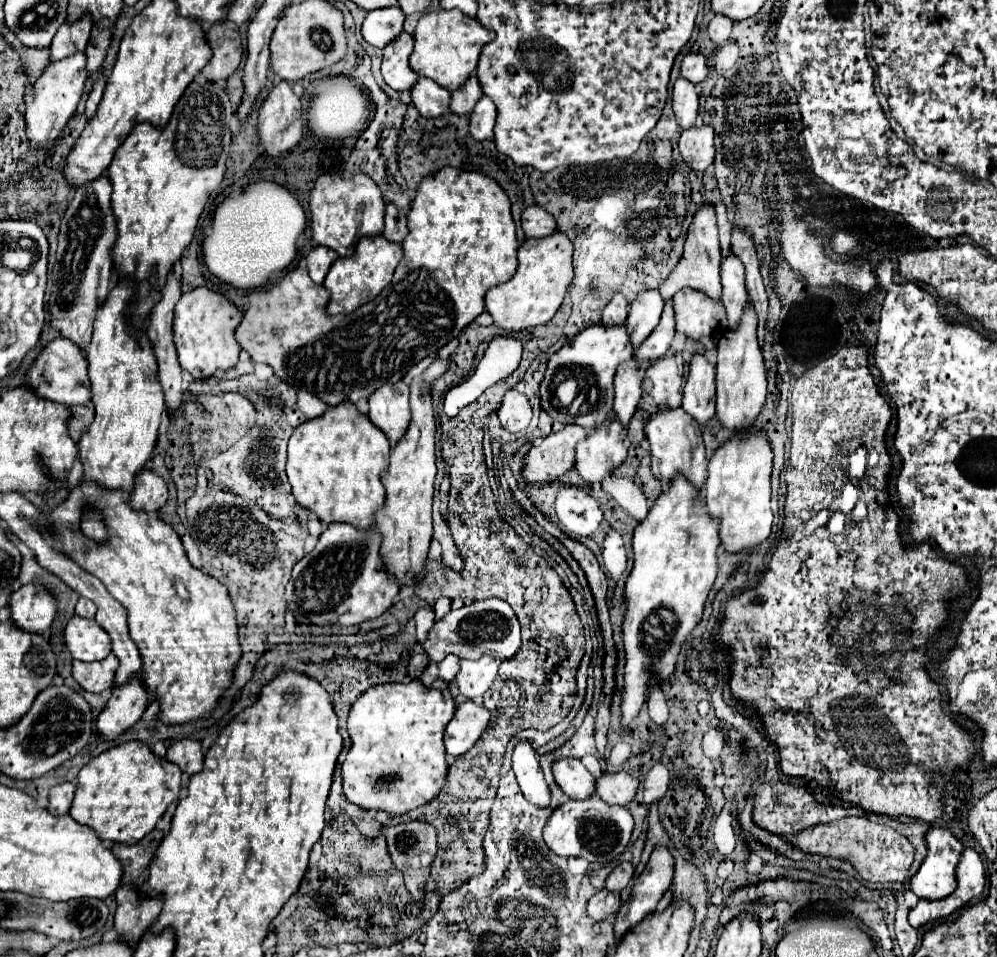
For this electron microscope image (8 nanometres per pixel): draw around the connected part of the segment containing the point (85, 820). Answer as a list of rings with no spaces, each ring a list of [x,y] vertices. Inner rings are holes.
[[[128,741],[110,747],[98,757],[92,757],[80,769],[76,785],[70,781],[54,785],[48,795],[48,811],[52,815],[66,815],[70,809],[70,817],[76,823],[88,825],[104,841],[138,843],[146,833],[154,829],[166,807],[178,799],[180,777],[182,771],[176,767],[176,763],[154,755],[152,749],[142,741]]]

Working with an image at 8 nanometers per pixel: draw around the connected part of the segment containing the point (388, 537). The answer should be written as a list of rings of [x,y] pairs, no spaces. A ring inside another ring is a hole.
[[[434,359],[430,367],[410,383],[410,409],[412,419],[402,439],[392,447],[390,465],[382,473],[382,485],[386,489],[386,501],[376,513],[376,525],[382,533],[382,557],[388,569],[396,575],[400,585],[406,581],[406,571],[412,571],[416,579],[422,579],[422,565],[428,557],[432,539],[432,495],[436,477],[434,457],[434,431],[436,419],[432,409],[432,383],[448,371],[450,359]]]

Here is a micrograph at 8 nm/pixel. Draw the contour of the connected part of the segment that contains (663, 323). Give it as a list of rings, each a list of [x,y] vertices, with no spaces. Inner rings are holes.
[[[666,301],[658,327],[634,353],[634,361],[638,365],[654,363],[658,359],[662,359],[666,355],[672,339],[674,339],[674,315],[672,315],[672,307],[668,307],[668,303],[672,303],[672,301]]]

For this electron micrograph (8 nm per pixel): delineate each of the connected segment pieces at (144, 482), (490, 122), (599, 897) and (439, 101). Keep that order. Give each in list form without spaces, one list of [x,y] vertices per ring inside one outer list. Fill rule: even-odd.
[[[142,469],[134,481],[134,489],[130,493],[130,505],[134,509],[144,509],[152,513],[158,511],[166,503],[166,499],[168,499],[168,487],[162,481],[162,477],[158,477],[150,469]]]
[[[484,95],[472,115],[470,115],[470,133],[474,139],[480,139],[480,141],[486,141],[486,139],[492,139],[494,137],[494,123],[496,123],[496,107],[494,103]]]
[[[606,889],[598,891],[586,905],[586,911],[594,921],[602,921],[608,915],[616,915],[618,909],[620,909],[620,895]]]
[[[418,77],[416,85],[412,87],[412,101],[420,115],[424,117],[440,117],[450,111],[452,93],[428,77]]]

